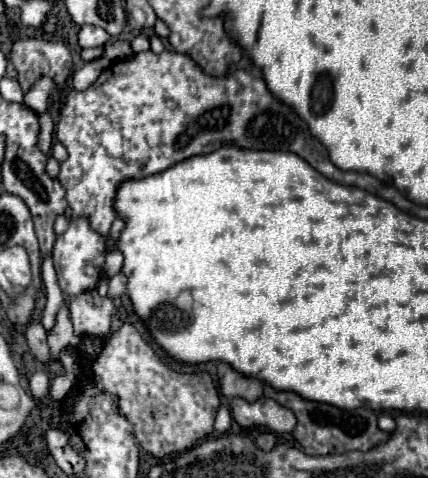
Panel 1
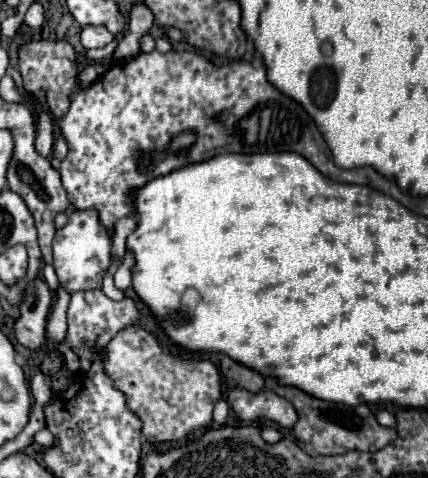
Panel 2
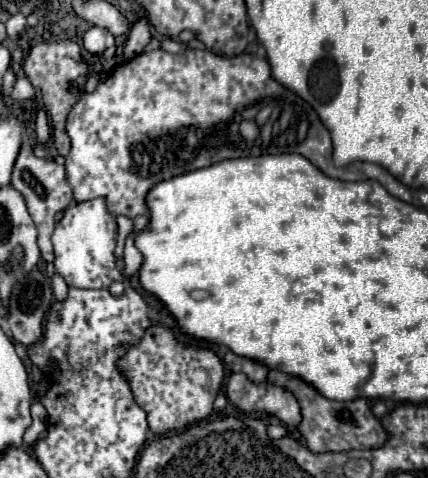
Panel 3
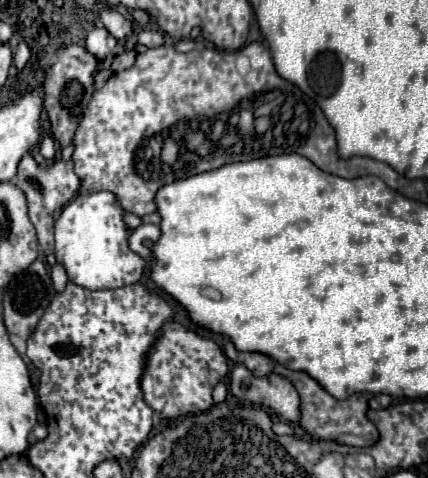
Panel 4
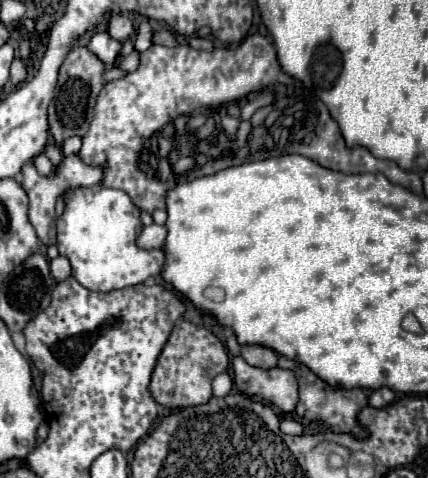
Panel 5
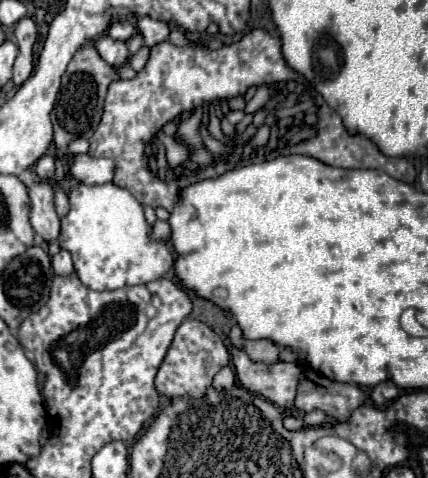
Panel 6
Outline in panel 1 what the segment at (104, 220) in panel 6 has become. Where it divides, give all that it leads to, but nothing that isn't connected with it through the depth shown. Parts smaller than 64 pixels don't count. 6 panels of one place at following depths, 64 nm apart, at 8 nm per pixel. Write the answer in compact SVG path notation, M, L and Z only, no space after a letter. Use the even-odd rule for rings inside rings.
M72 216L68 230L56 236L52 260L54 260L54 268L56 268L58 282L60 282L64 296L78 296L80 292L86 292L98 286L102 268L106 262L106 238L98 234L96 230L92 230L90 218Z

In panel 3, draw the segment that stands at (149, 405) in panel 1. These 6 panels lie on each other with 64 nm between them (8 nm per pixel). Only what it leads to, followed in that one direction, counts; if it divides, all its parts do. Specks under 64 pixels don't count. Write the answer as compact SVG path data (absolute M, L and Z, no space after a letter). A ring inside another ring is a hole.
M156 324L148 328L148 336L128 354L132 354L132 358L124 356L120 366L128 372L136 402L148 412L152 432L180 430L192 424L192 420L204 420L212 414L216 392L224 380L224 364L212 348L190 344L174 330ZM172 366L178 368L172 370Z

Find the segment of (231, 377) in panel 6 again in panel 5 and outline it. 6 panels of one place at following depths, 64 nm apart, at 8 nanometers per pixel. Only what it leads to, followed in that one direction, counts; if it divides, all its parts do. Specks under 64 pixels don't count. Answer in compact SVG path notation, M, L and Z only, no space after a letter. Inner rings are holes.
M220 372L220 374L214 378L212 388L214 388L214 394L216 394L216 396L226 396L226 394L234 388L232 376L230 376L228 372Z

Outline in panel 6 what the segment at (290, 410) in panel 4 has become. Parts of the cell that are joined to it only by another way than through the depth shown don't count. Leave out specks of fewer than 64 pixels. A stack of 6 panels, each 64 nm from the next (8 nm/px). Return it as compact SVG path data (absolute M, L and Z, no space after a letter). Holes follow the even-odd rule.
M232 348L232 364L238 380L250 392L260 392L266 400L290 410L300 380L300 366L296 362L254 362L242 348Z

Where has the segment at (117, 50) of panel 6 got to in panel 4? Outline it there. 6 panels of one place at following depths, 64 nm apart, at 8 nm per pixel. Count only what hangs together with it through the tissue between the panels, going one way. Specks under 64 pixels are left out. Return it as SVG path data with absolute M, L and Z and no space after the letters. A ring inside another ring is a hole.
M94 28L88 38L86 38L86 50L92 52L98 60L104 60L106 56L112 54L116 46L116 40L110 36L110 32L106 28Z

